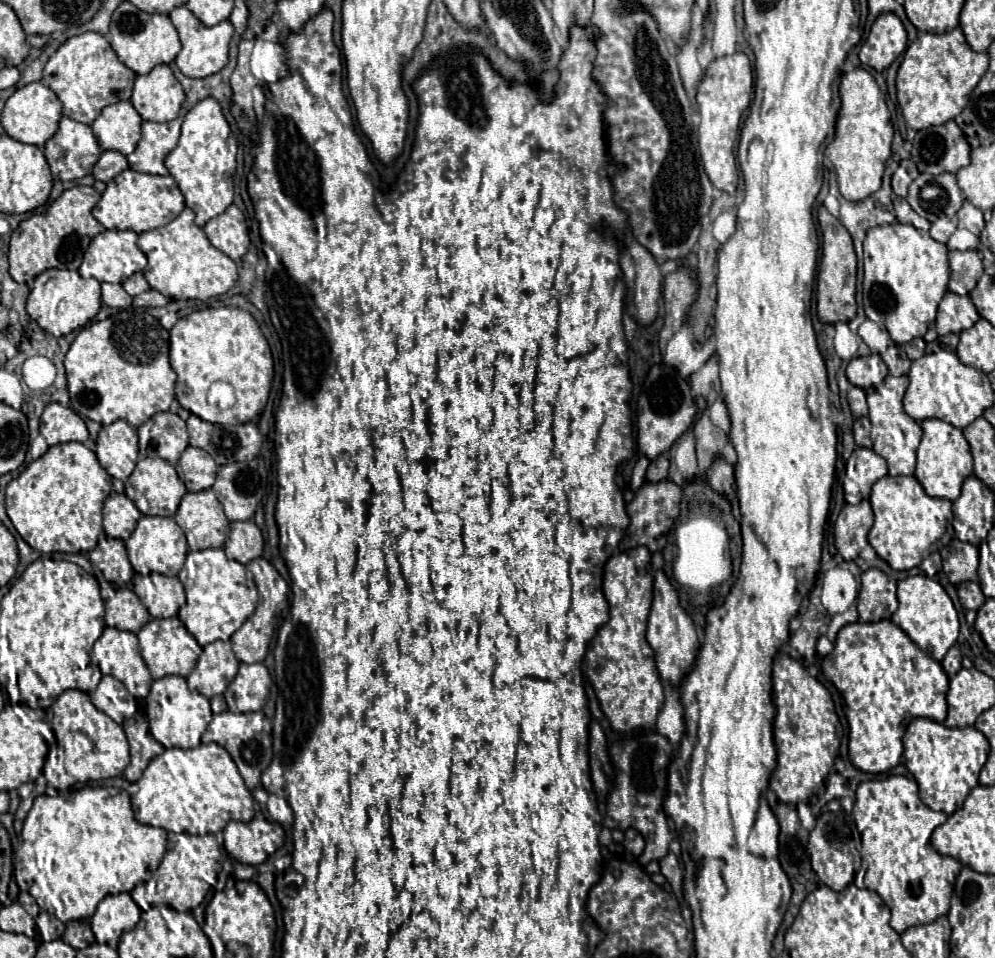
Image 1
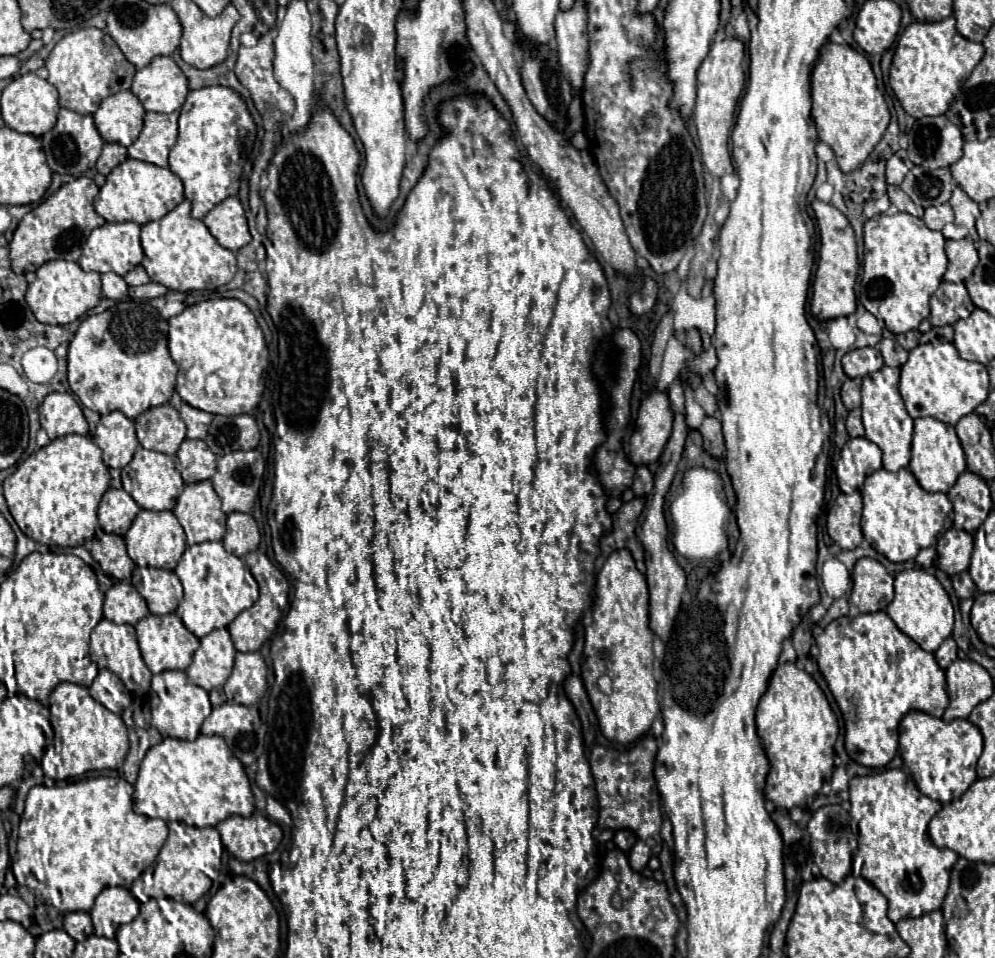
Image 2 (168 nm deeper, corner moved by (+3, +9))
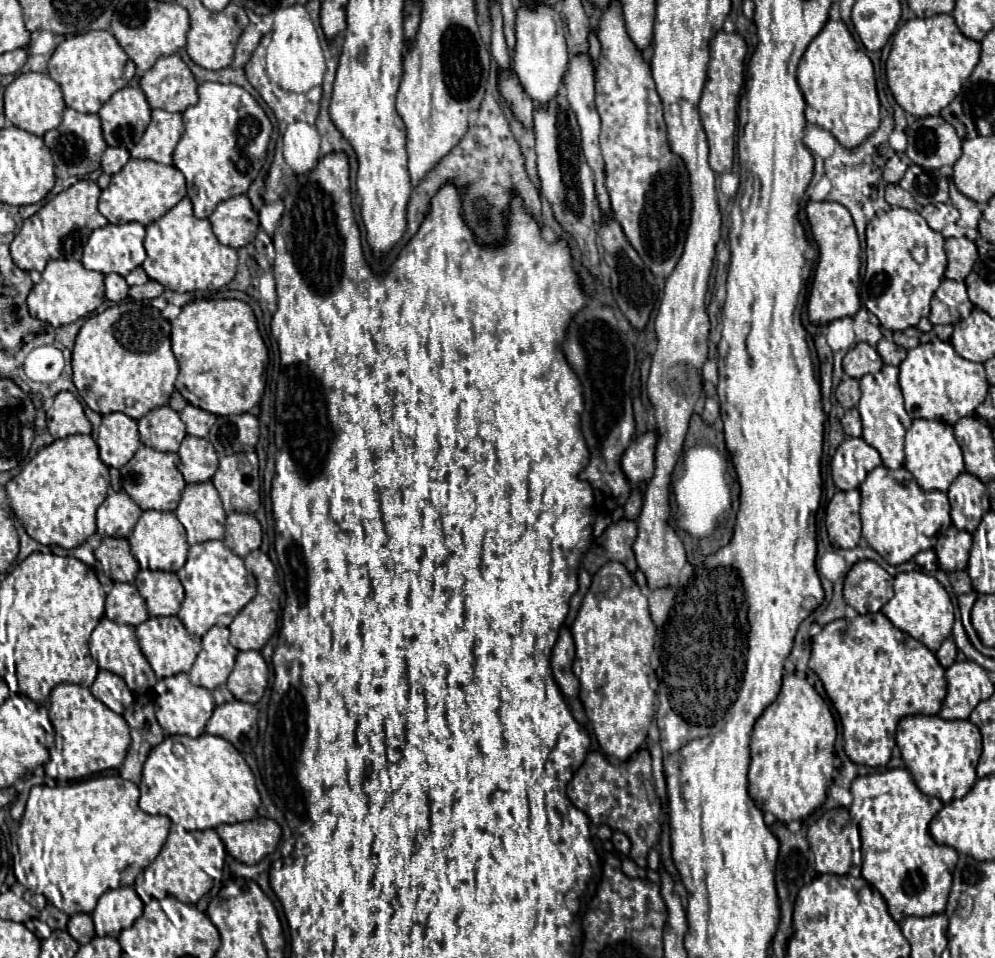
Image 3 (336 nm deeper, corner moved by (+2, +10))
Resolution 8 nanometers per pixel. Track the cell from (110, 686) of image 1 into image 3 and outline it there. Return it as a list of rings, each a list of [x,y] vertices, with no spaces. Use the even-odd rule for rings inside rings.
[[[99,671],[95,683],[91,685],[91,693],[115,713],[123,713],[125,707],[133,703],[133,695],[125,681],[111,671]]]

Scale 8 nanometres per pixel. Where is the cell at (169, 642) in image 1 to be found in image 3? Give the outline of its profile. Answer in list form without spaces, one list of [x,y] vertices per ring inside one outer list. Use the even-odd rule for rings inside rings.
[[[149,617],[145,623],[137,625],[135,631],[137,631],[141,651],[151,663],[157,679],[163,679],[167,675],[187,673],[201,651],[201,639],[195,635],[189,635],[179,617]]]

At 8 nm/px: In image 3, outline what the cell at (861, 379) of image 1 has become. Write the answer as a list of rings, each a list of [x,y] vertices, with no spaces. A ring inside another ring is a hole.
[[[857,343],[845,357],[843,357],[843,369],[849,377],[861,379],[867,373],[875,373],[883,367],[883,361],[879,353],[867,345],[867,343]]]

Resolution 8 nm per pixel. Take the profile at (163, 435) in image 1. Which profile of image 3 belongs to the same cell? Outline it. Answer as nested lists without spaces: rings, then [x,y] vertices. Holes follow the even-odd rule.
[[[169,405],[157,407],[139,419],[139,433],[143,445],[169,453],[177,453],[183,437],[187,435],[185,423]]]

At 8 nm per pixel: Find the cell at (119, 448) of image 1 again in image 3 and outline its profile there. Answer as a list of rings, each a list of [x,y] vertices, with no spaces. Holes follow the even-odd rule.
[[[109,413],[103,417],[97,435],[97,447],[99,457],[107,467],[119,469],[129,463],[139,445],[141,441],[135,419],[127,417],[125,413]]]

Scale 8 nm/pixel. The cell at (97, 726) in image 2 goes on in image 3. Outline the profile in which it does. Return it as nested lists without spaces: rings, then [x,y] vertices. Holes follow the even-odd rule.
[[[61,683],[51,691],[49,719],[55,730],[55,744],[50,750],[44,769],[46,775],[58,782],[68,783],[105,769],[117,769],[129,749],[129,725],[127,721],[105,707],[83,685]]]

